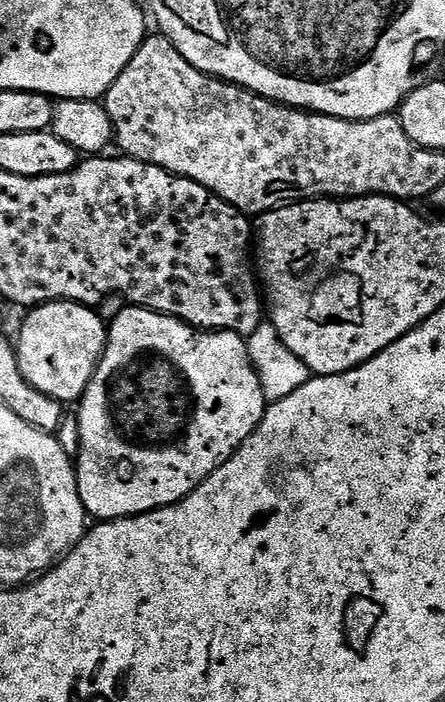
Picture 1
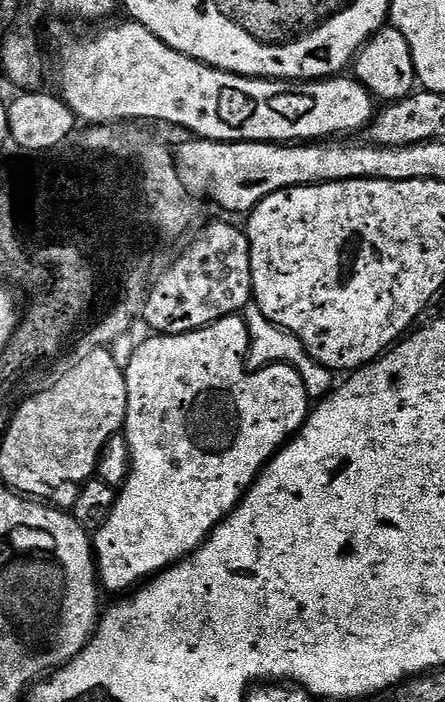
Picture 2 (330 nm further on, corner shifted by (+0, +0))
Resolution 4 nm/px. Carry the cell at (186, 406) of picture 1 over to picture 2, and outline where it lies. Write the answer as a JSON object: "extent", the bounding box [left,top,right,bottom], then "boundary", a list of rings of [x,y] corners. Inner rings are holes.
{"extent":[94,315,310,594],"boundary":[[[243,315],[227,316],[218,322],[214,322],[208,328],[200,328],[197,332],[187,332],[177,336],[166,336],[163,334],[152,334],[148,340],[142,342],[142,346],[134,352],[130,358],[130,366],[124,370],[126,378],[126,394],[128,395],[128,409],[122,435],[128,449],[132,466],[128,477],[124,479],[122,487],[119,489],[116,505],[106,520],[106,526],[102,530],[94,533],[94,559],[98,580],[116,594],[128,594],[137,586],[145,583],[149,578],[165,572],[173,564],[179,564],[186,557],[192,555],[217,527],[231,515],[232,511],[240,505],[244,495],[248,493],[252,483],[263,472],[269,460],[299,433],[304,427],[305,420],[308,419],[310,411],[310,401],[308,391],[302,382],[302,374],[285,364],[270,364],[267,368],[259,370],[249,370],[246,367],[248,358],[248,321]]]}

